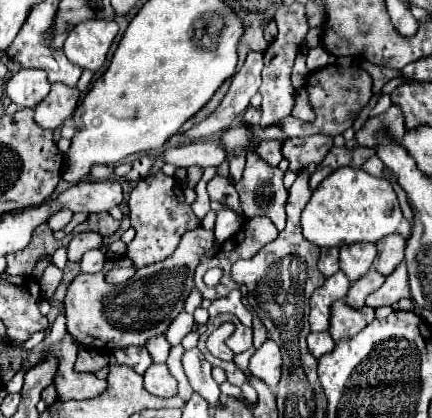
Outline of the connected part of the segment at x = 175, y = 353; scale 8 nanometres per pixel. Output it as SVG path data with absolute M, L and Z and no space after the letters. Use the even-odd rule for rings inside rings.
M173 346L170 350L166 364L168 369L178 382L178 391L184 393L184 401L188 401L194 391L184 373L183 364L181 364L181 356L183 356L183 346Z

